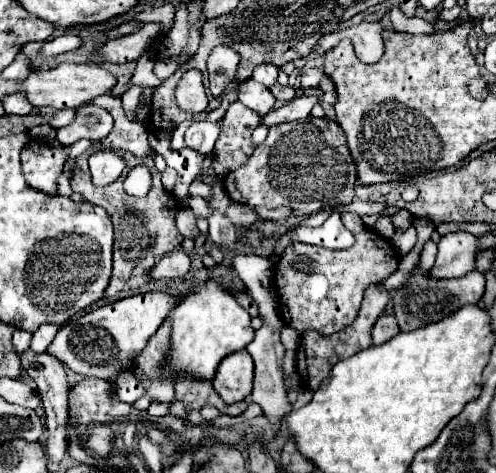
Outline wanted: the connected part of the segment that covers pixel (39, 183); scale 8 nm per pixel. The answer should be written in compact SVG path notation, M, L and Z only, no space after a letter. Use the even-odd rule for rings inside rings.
M31 142L21 152L21 170L27 184L45 194L57 192L57 178L63 172L67 150L55 150L43 142Z

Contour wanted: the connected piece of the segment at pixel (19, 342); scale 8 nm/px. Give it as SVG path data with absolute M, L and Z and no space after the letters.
M15 330L13 334L13 346L17 350L17 354L21 354L23 350L27 350L31 344L31 334L27 334L25 330Z

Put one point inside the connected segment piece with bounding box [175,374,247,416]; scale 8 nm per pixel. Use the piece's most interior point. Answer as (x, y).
(195, 394)

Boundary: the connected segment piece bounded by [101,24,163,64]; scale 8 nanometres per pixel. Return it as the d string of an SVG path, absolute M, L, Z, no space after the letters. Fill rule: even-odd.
M145 24L141 32L135 32L131 36L123 36L119 40L111 40L105 44L101 50L101 56L105 60L117 62L117 64L127 64L133 60L139 60L139 56L145 52L145 44L149 38L155 38L163 30L161 24Z

